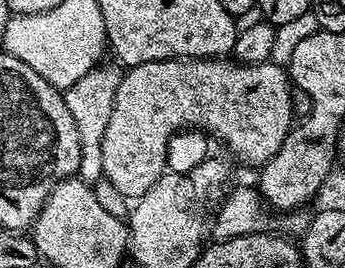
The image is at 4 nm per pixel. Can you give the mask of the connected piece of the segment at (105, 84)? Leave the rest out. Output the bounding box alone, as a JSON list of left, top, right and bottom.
[63,63,125,185]

